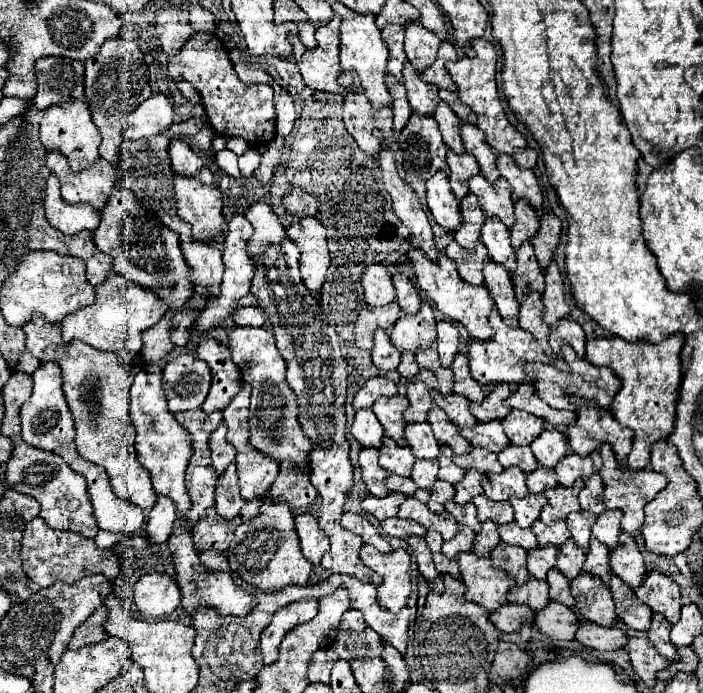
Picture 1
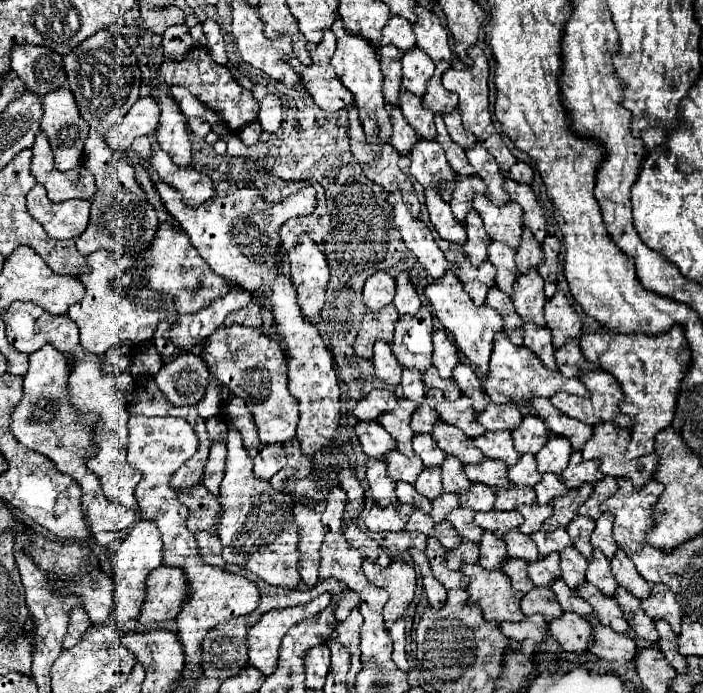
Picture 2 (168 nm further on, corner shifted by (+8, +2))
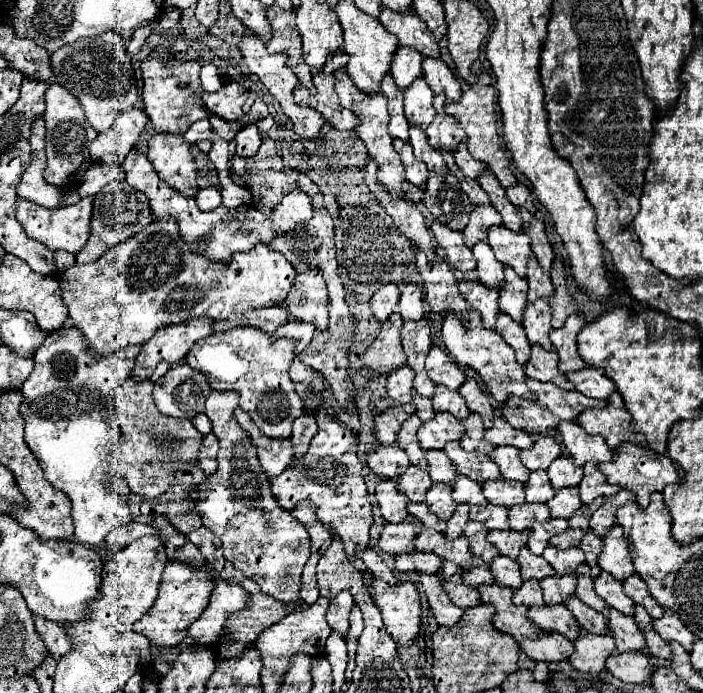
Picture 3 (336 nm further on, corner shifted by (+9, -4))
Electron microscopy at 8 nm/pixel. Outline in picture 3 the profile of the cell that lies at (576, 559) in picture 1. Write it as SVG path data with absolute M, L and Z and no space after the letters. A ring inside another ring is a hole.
M583 563L579 569L577 569L577 579L579 579L579 583L577 583L577 599L581 599L585 605L589 605L591 609L595 609L595 611L605 611L605 607L607 607L607 603L595 593L595 589L593 589L593 579L591 579L591 575L589 575L589 565L587 563Z

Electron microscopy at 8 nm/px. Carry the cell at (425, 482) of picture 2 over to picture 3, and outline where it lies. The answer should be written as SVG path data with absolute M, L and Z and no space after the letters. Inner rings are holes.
M433 483L433 487L427 491L427 507L441 519L449 519L457 507L457 503L451 497L451 485L445 483Z

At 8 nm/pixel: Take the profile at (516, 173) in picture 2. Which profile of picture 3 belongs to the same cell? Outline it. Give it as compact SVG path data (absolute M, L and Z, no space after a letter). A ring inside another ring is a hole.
M517 183L517 185L511 185L507 189L507 199L515 205L515 207L523 207L527 209L529 213L535 213L535 205L531 201L531 191L523 185L523 183Z

